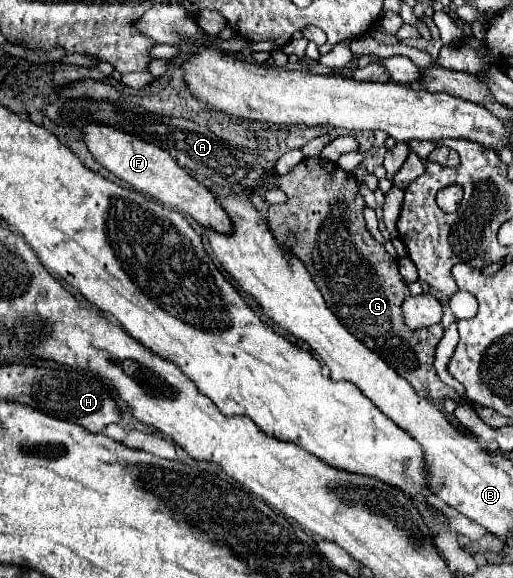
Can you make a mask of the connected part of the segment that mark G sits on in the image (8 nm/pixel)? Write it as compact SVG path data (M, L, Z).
M304 157L288 175L278 179L278 187L288 195L288 201L284 205L270 205L266 221L276 241L282 243L284 237L284 243L290 245L294 255L306 265L306 269L314 277L316 287L320 289L320 293L328 303L328 309L338 317L338 321L368 349L378 353L390 367L394 367L398 375L402 375L416 389L418 395L432 401L442 401L444 397L458 401L456 391L444 385L434 369L434 351L444 335L442 327L432 325L426 329L410 331L402 323L400 305L410 295L410 291L398 273L398 261L390 257L384 245L380 245L366 229L364 221L366 201L360 193L356 179L332 161L326 161L322 157Z

